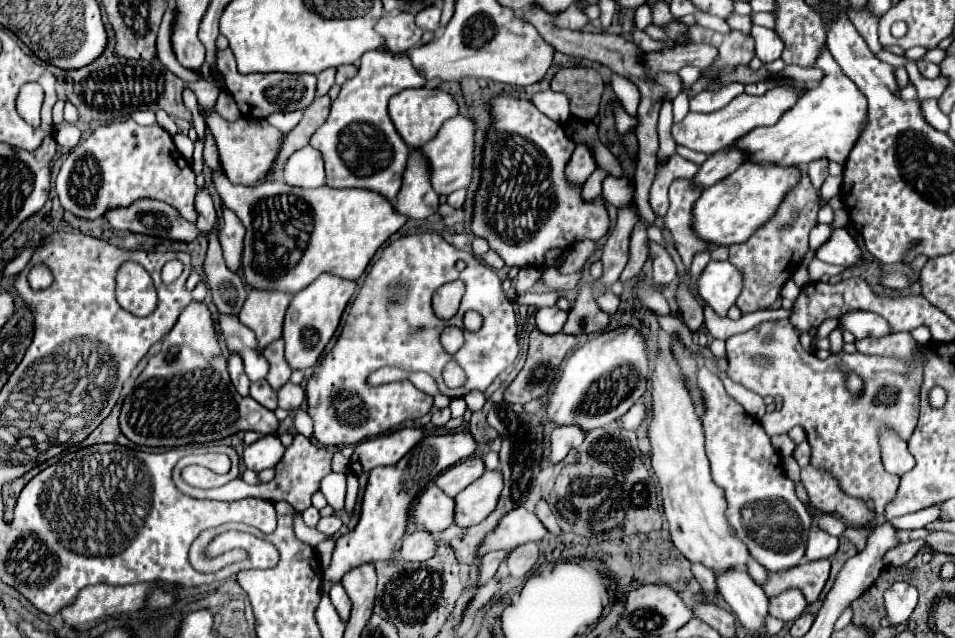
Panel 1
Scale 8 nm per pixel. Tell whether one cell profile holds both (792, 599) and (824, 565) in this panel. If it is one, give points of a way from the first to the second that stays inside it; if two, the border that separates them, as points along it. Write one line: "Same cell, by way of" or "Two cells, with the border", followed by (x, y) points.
Two cells, with the border (769, 597), (776, 597), (786, 590), (798, 589), (806, 599), (807, 605)

